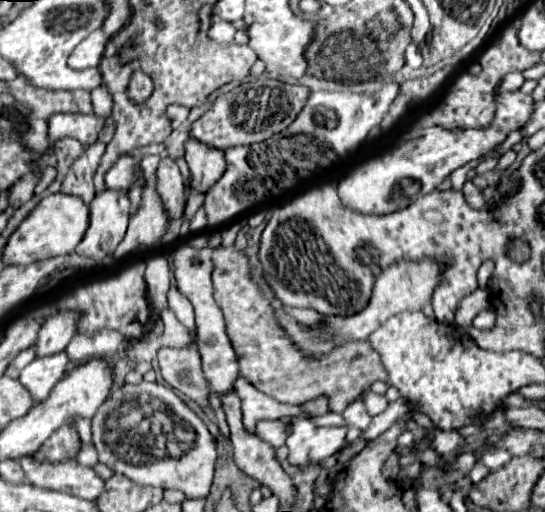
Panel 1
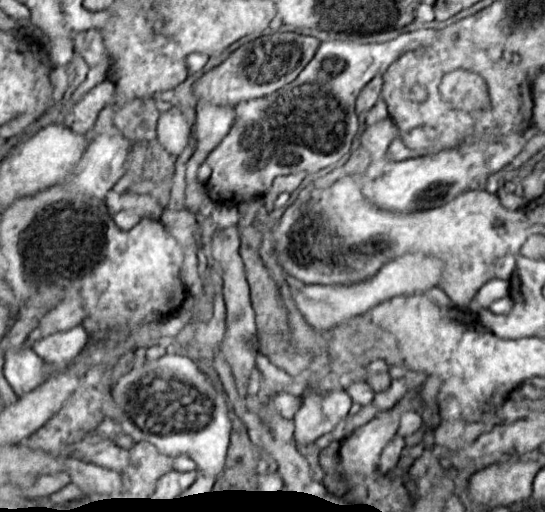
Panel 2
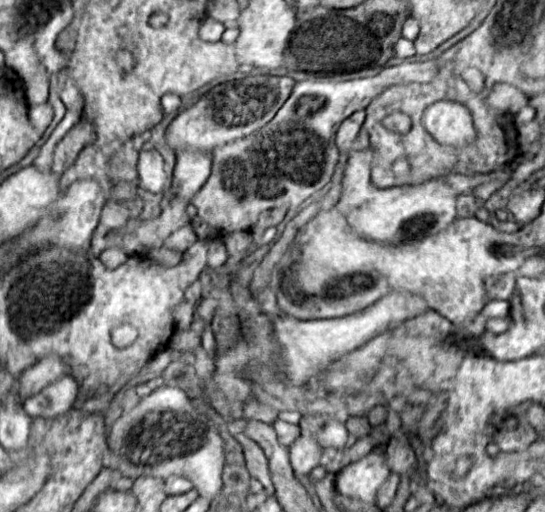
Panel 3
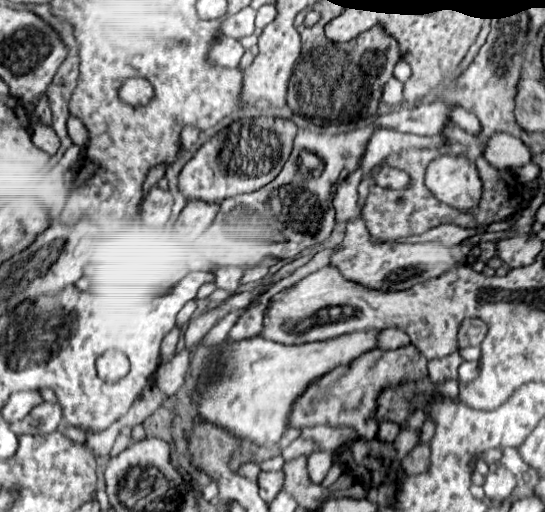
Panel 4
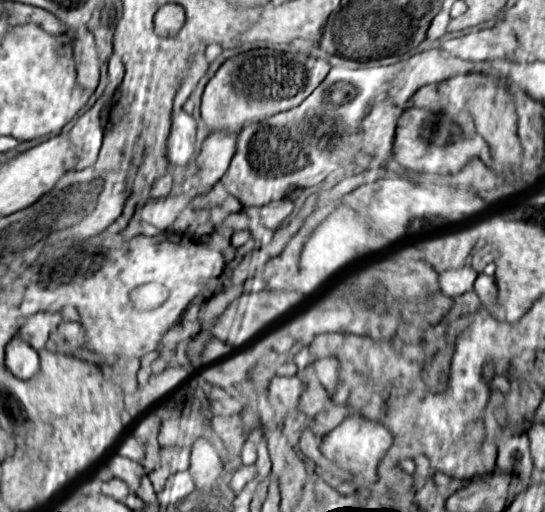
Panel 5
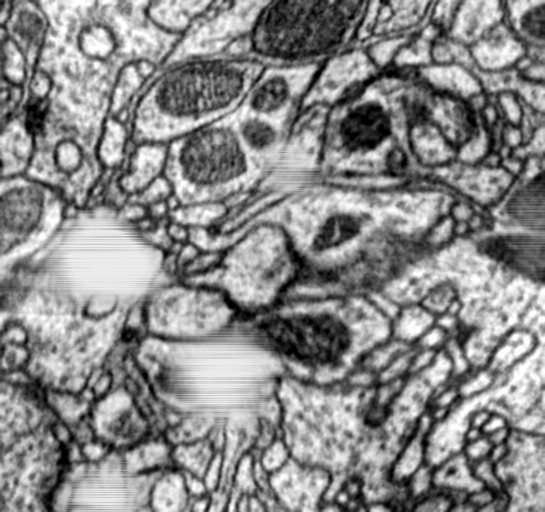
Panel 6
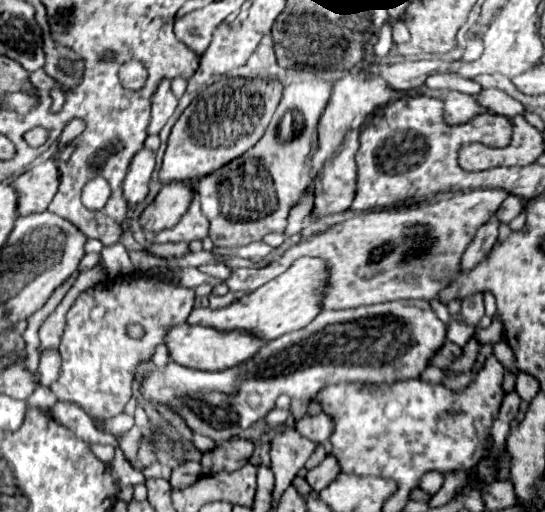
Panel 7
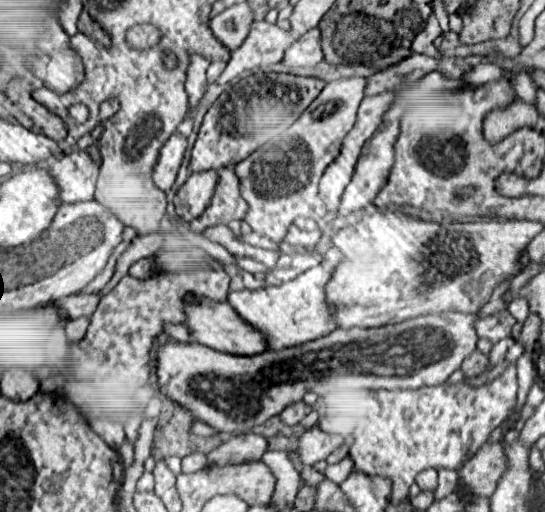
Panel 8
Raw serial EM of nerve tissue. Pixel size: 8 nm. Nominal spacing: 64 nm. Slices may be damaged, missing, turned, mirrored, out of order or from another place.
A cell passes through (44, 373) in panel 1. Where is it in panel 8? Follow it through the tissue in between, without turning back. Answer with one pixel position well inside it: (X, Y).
(76, 329)

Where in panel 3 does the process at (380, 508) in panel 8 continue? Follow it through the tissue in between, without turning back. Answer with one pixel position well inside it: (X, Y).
(362, 479)

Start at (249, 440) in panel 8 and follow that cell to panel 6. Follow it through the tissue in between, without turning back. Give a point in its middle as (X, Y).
(193, 427)

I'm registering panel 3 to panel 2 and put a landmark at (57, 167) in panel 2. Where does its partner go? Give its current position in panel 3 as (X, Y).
(39, 208)

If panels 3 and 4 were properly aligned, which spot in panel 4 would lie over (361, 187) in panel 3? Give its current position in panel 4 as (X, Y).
(361, 241)

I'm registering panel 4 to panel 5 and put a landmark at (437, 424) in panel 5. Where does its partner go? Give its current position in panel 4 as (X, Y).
(417, 500)

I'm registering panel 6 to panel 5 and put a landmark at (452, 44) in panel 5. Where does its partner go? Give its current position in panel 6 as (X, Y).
(378, 47)

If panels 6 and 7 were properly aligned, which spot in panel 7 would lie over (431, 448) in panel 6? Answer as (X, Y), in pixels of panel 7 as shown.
(514, 456)

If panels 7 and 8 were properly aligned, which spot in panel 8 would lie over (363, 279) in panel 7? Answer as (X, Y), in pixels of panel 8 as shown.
(392, 289)

